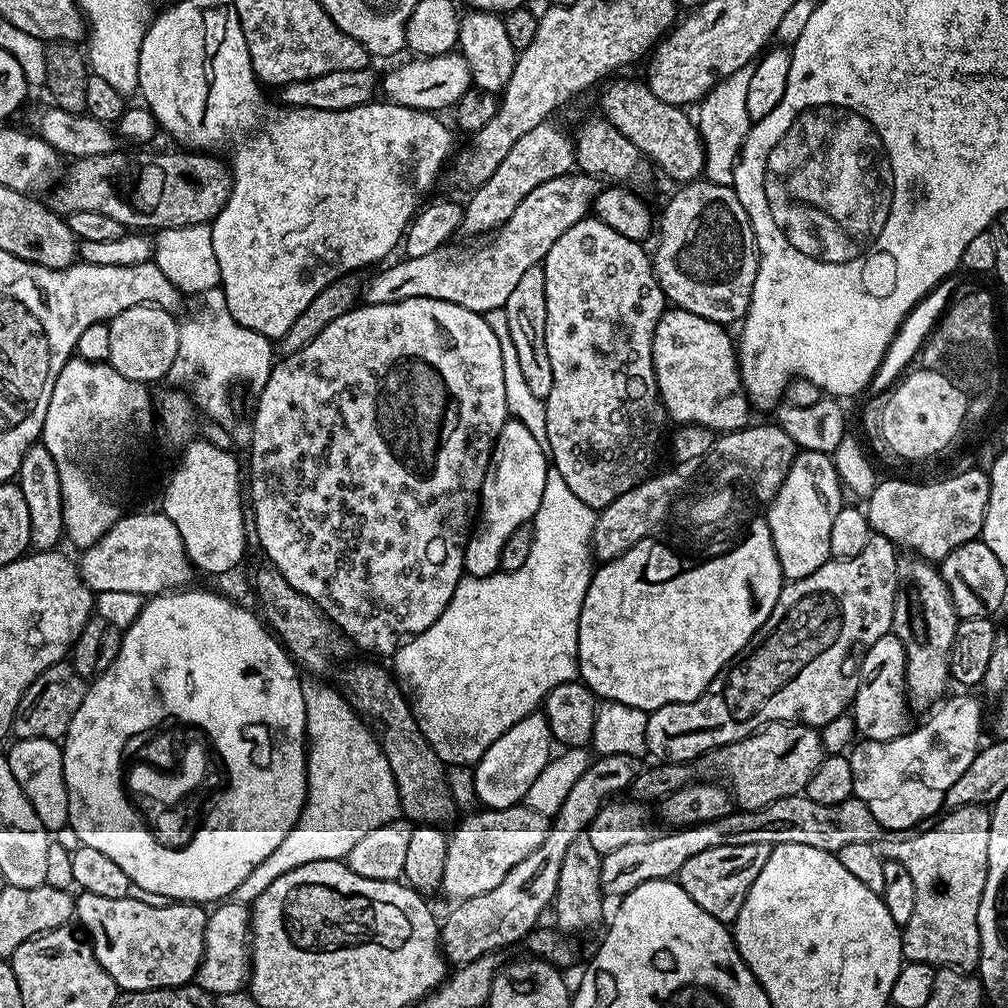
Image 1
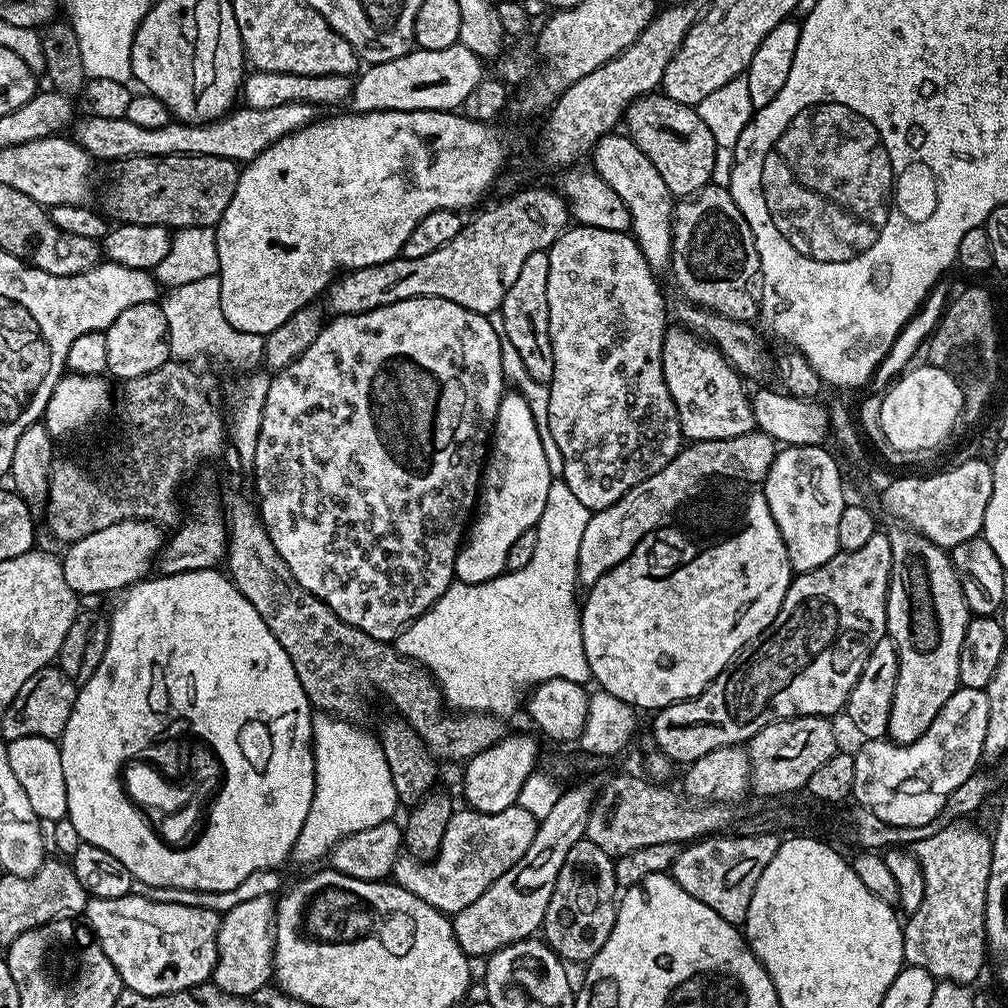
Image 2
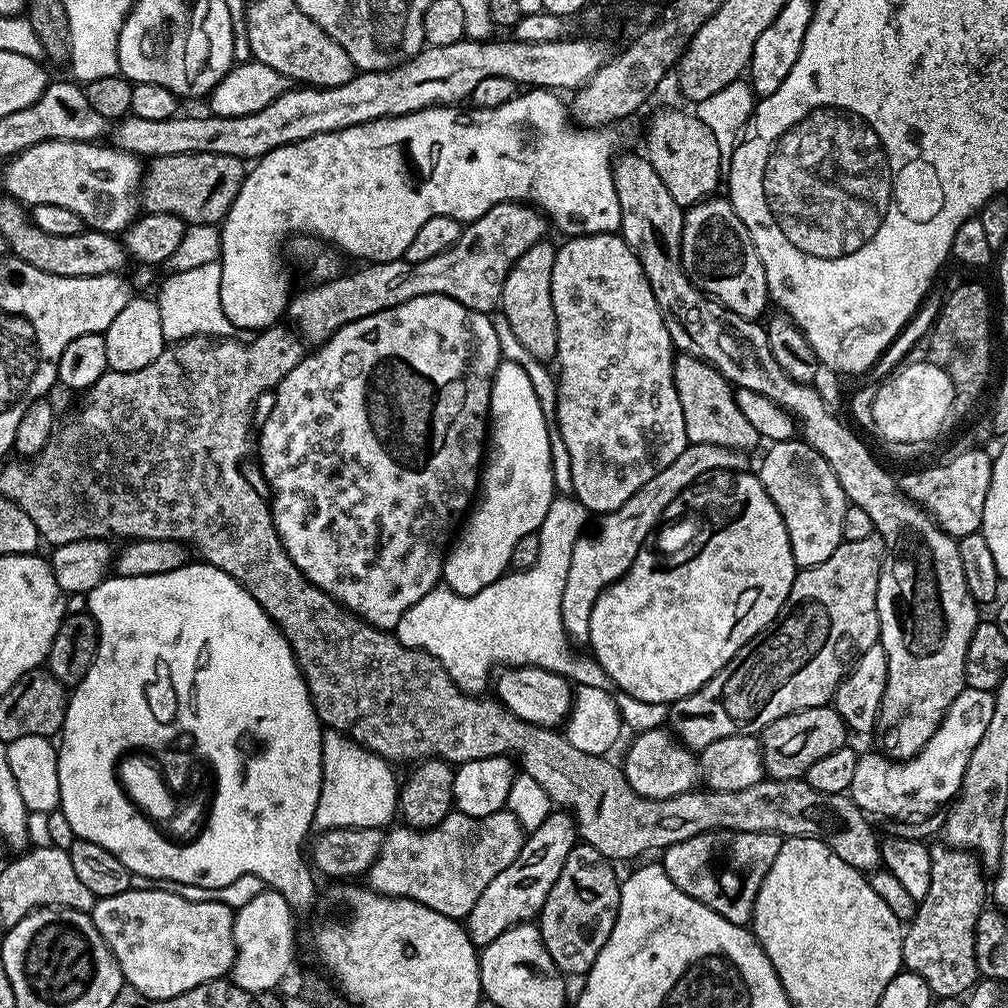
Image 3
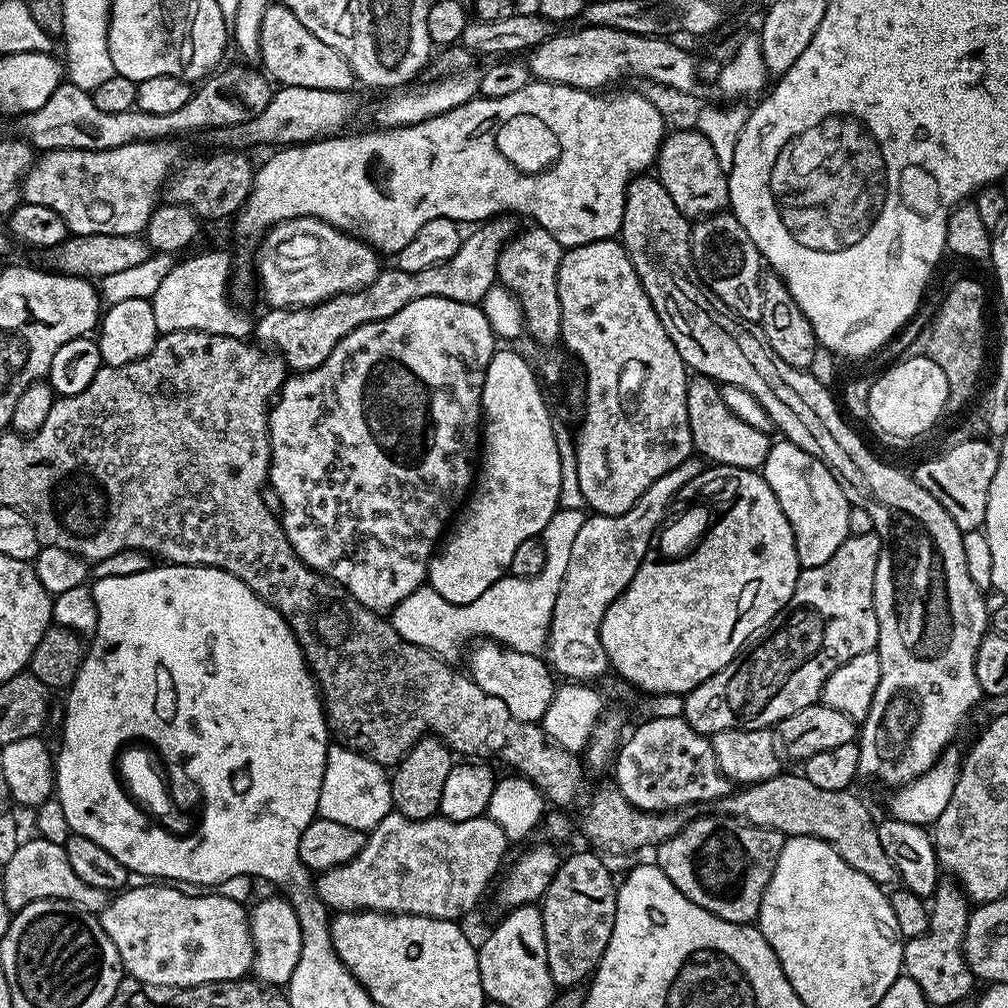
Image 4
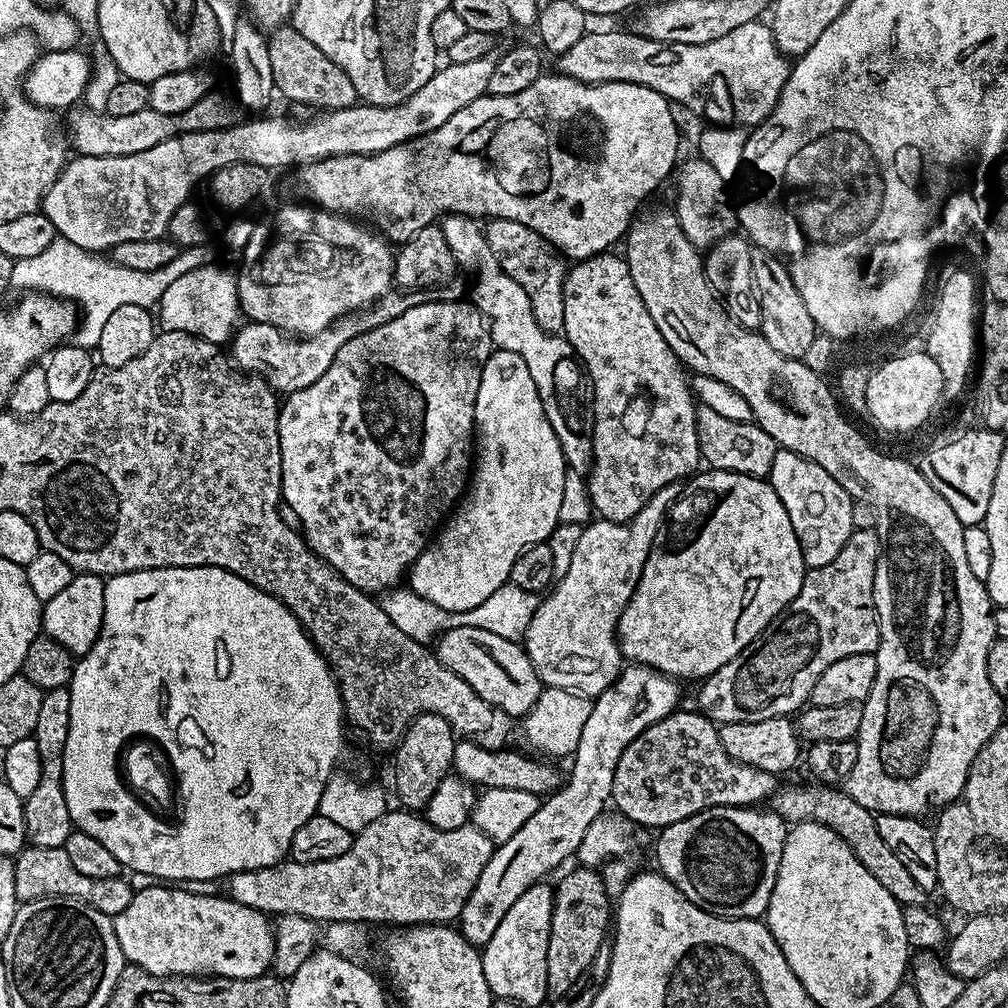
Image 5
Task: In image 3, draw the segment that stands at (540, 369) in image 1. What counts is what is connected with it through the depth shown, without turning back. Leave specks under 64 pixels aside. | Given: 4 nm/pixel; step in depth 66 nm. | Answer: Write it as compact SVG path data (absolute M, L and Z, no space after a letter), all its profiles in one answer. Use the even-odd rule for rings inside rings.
M547 239L538 241L530 250L514 262L506 282L502 286L499 307L509 320L514 338L529 351L534 359L543 362L556 360L558 346L558 326L554 318L554 302L550 294L550 274L554 274L554 258L557 245L548 244Z

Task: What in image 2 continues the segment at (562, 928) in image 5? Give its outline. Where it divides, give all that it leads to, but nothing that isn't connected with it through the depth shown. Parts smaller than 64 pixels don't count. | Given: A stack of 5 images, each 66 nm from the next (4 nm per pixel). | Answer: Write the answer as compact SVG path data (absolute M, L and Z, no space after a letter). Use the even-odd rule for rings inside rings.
M587 838L570 846L562 862L542 925L545 943L560 959L587 963L602 948L616 921L615 861Z

